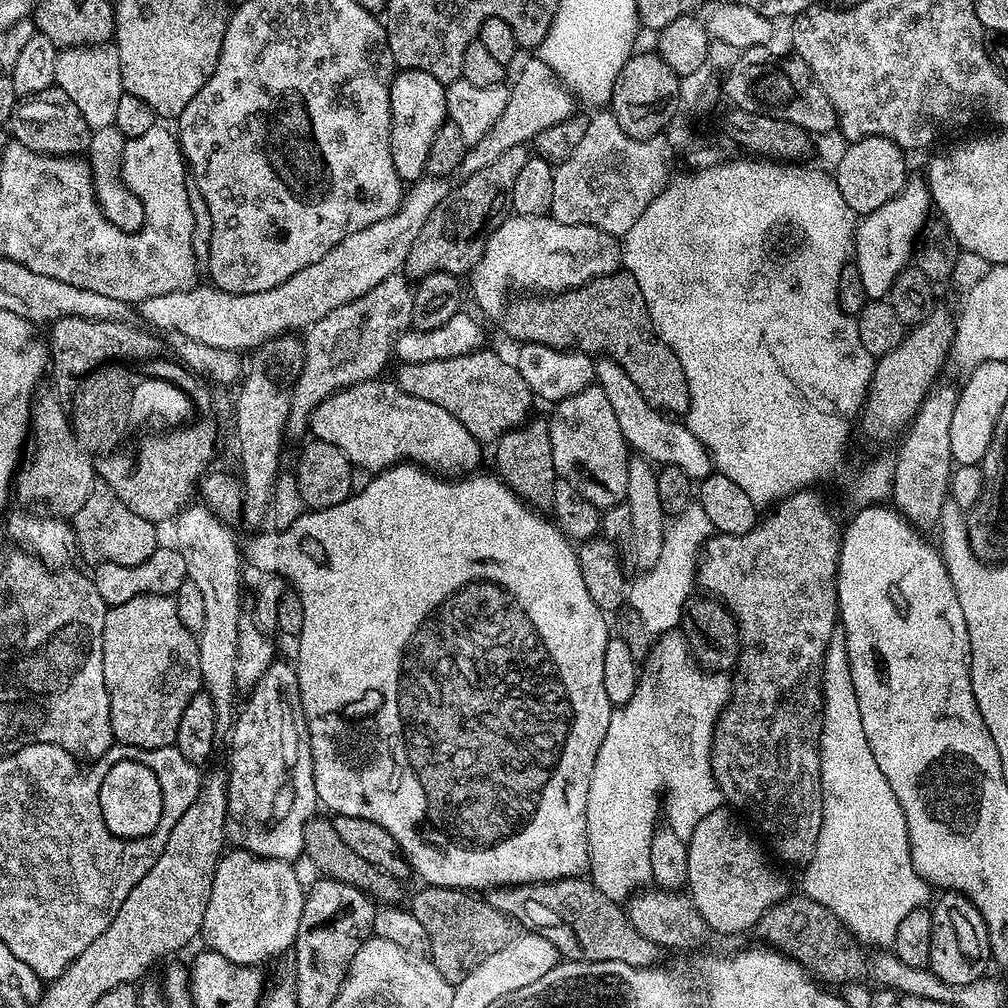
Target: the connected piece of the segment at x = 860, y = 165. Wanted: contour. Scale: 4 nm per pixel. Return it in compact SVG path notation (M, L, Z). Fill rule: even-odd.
M881 136L853 140L847 147L836 164L834 179L838 190L842 190L842 198L846 198L846 206L850 206L850 210L861 217L866 217L878 210L878 206L886 206L886 202L894 199L908 183L910 173L904 161L906 152L890 138Z

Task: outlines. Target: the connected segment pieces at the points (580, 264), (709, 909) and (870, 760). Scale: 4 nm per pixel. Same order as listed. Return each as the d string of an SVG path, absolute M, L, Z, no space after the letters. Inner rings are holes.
M509 215L490 234L484 247L484 253L472 268L472 300L488 316L496 315L505 309L504 299L508 296L508 284L512 288L521 288L524 294L559 294L565 290L575 290L590 283L597 276L609 276L622 264L622 244L609 232L599 232L594 226L585 224L563 224L547 216Z
M723 807L715 808L698 826L694 826L694 834L687 837L688 845L688 882L687 895L691 896L693 906L702 914L709 929L715 932L744 932L755 929L766 910L789 899L788 880L764 857L765 849L756 845L757 837L747 832L735 815L727 816Z
M833 636L824 655L824 724L820 728L820 781L822 782L822 830L818 834L818 846L814 850L812 863L803 869L804 888L807 899L810 899L820 908L830 910L839 918L844 927L865 946L871 946L876 950L891 949L894 942L894 934L898 934L898 926L906 914L915 908L923 908L925 904L920 900L920 881L923 878L914 870L914 862L908 845L908 827L906 826L906 814L902 814L902 806L898 806L898 798L894 798L894 790L890 790L890 782L886 782L886 774L878 770L878 762L870 750L870 742L866 742L866 730L862 727L862 714L858 710L858 694L854 694L854 682L850 674L850 662L848 661L848 648L844 645L844 636Z

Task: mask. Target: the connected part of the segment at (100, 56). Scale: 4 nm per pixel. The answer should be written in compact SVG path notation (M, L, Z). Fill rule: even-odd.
M68 46L56 58L55 87L70 94L70 102L78 106L89 129L110 127L118 114L118 102L126 95L115 47Z

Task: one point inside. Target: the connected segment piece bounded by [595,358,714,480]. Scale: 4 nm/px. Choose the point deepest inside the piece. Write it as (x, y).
(651, 434)

